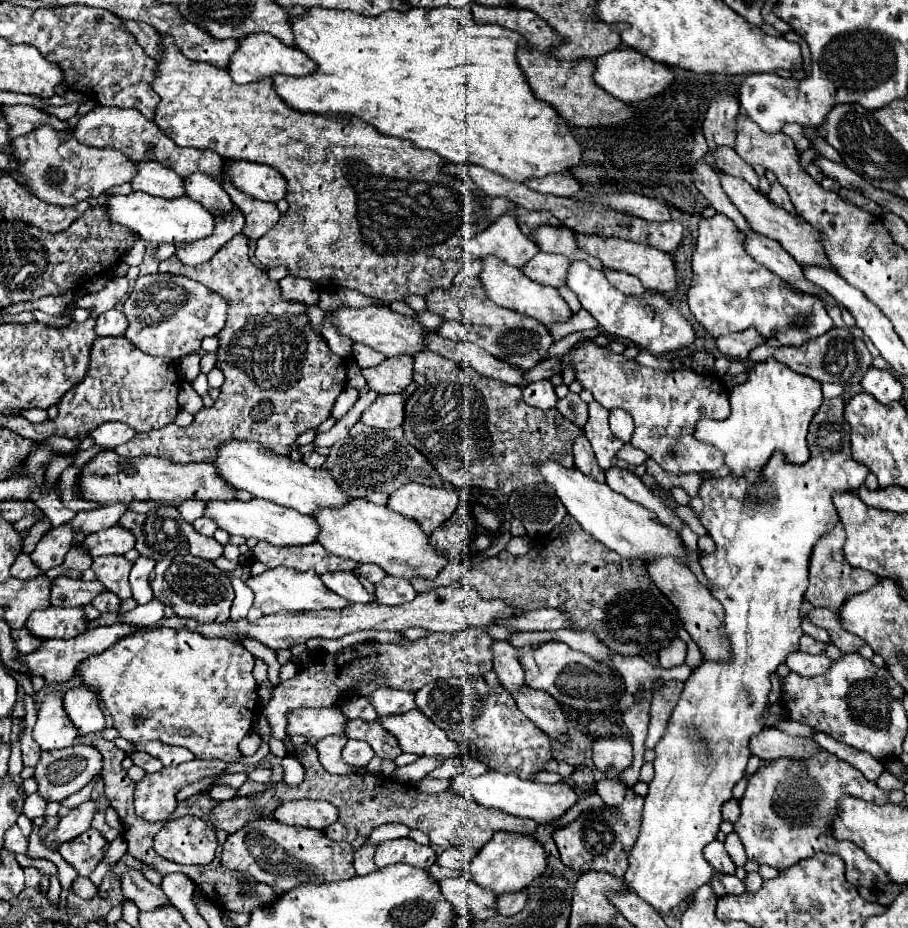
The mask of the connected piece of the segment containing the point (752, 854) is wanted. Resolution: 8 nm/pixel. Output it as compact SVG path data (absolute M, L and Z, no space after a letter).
M825 750L819 752L819 756L811 756L811 760L779 758L773 764L759 766L759 770L749 778L745 796L739 800L741 816L735 822L735 832L745 846L747 858L785 870L817 852L837 854L845 860L845 878L849 884L881 892L891 882L883 868L879 868L879 864L869 856L863 856L855 844L847 840L831 840L831 836L827 836L831 816L837 812L837 800L845 794L881 806L889 802L885 790L877 788L877 784L869 782L857 768Z

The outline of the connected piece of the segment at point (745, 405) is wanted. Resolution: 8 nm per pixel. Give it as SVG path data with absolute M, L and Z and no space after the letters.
M771 358L765 362L757 362L757 366L753 366L753 370L749 372L747 382L729 390L729 400L731 400L731 416L721 422L707 420L707 418L699 420L695 438L719 448L725 454L725 464L731 468L731 474L743 474L745 468L749 468L749 470L763 468L767 464L767 460L771 458L773 450L777 450L777 448L785 452L787 462L803 464L809 460L809 448L807 448L805 438L807 438L807 428L809 428L813 414L819 410L819 406L823 402L821 382L817 382L809 376L797 374L797 372L789 370L785 364Z

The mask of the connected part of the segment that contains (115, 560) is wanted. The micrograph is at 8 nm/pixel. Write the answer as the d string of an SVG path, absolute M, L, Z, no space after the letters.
M97 556L93 558L91 570L95 570L97 580L107 586L107 590L115 592L121 600L131 596L129 588L129 572L133 562L125 560L123 556Z

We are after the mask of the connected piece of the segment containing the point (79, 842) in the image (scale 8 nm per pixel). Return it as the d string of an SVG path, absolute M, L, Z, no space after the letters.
M89 828L87 832L83 832L81 836L77 836L75 840L69 840L67 844L59 846L59 854L85 878L91 876L91 872L95 870L95 866L101 862L103 858L103 846L105 846L105 838L99 830Z

